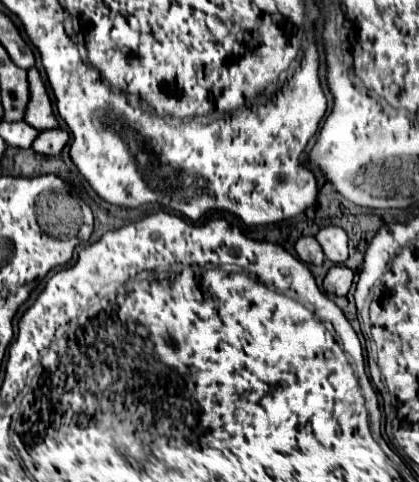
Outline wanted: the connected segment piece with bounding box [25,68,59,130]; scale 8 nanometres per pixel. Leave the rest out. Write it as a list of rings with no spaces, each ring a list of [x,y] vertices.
[[[37,68],[29,70],[29,90],[31,90],[31,102],[29,102],[29,112],[25,114],[25,122],[29,122],[37,130],[59,128],[57,118],[53,116],[47,86]]]

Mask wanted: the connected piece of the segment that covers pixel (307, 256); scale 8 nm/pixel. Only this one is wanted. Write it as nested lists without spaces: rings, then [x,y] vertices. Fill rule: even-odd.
[[[303,236],[295,242],[295,250],[299,254],[299,258],[307,264],[323,264],[325,256],[323,256],[323,248],[321,244],[313,238],[313,236]]]

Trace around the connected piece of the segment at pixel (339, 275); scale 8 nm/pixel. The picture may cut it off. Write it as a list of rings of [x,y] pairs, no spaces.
[[[333,266],[323,280],[325,292],[335,296],[345,296],[351,290],[351,284],[353,284],[353,270],[347,266]]]

